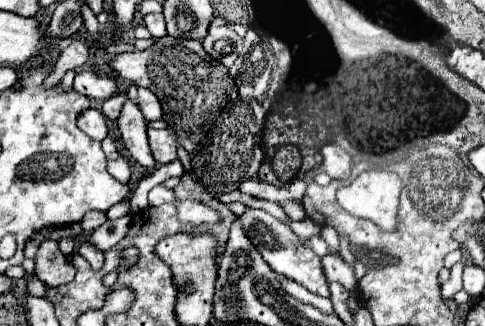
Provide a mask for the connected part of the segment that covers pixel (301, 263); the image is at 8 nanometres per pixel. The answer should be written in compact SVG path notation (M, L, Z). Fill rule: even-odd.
M247 209L239 219L243 223L243 229L245 229L247 237L253 241L257 251L263 255L263 259L269 263L269 267L275 273L285 275L285 277L301 283L303 287L307 287L309 291L313 291L321 297L329 297L329 283L327 283L325 273L323 273L321 257L317 257L309 247L305 247L301 243L301 239L291 231L289 225L285 225L279 219L271 217L269 213L257 211L257 209Z

